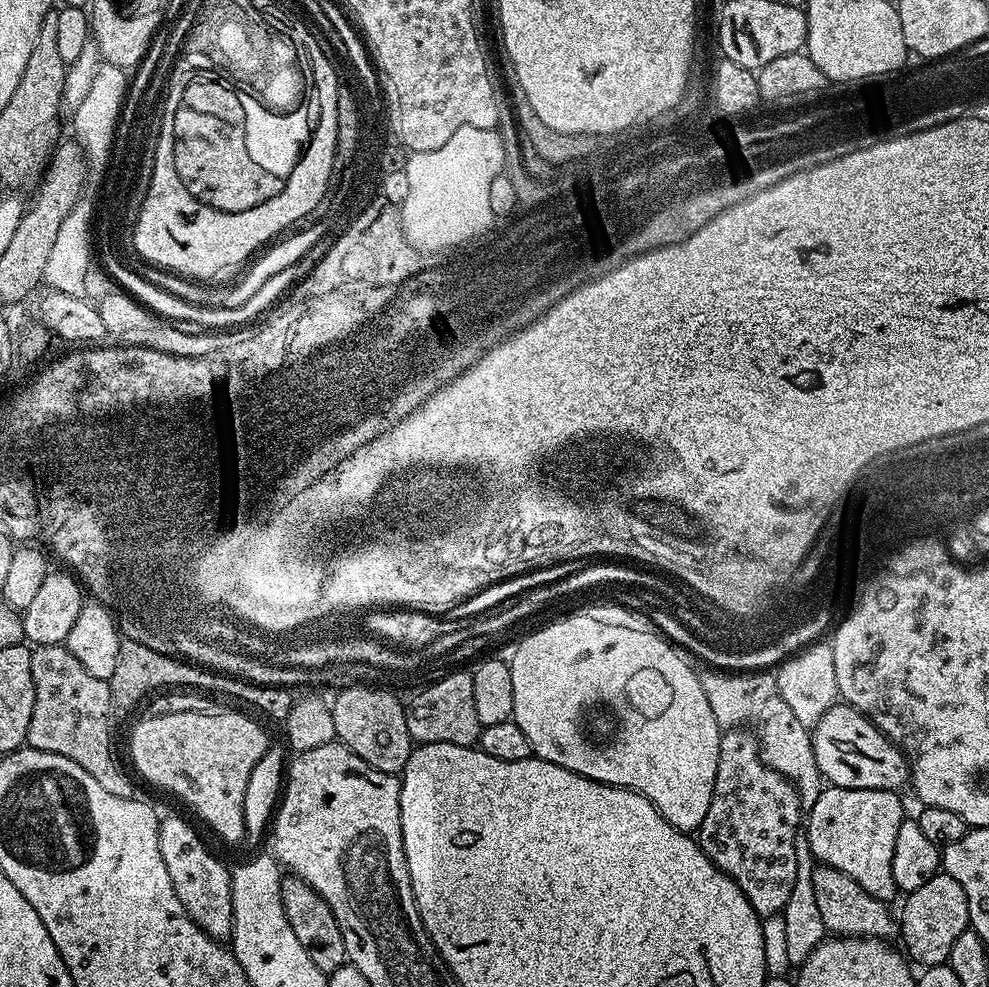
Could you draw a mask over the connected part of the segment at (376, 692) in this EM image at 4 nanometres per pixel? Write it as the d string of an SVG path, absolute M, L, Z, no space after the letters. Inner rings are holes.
M355 686L335 693L336 701L331 701L336 740L345 744L351 752L358 754L374 770L382 770L395 776L403 773L410 758L414 741L404 726L405 705L396 696L391 696L384 688L362 688Z

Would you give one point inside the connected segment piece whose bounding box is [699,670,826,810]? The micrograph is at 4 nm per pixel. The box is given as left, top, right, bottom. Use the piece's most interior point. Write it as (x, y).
(738, 698)

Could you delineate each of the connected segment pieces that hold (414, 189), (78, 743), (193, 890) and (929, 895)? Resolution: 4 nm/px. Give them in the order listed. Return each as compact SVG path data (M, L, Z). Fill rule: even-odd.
M462 126L462 130L454 130L450 142L446 146L438 146L438 150L414 152L407 157L402 177L408 183L408 195L404 198L404 206L398 211L398 219L404 227L405 238L413 247L421 252L443 252L453 250L467 240L483 237L481 228L489 221L486 190L492 180L493 172L502 170L506 161L504 140L499 131L487 128L478 130L474 126Z
M41 644L31 649L32 677L34 678L34 714L30 718L30 730L26 741L27 747L37 748L50 754L58 754L62 758L70 758L70 762L78 762L90 778L94 778L110 794L118 794L118 798L133 799L132 780L124 773L116 752L112 749L112 724L108 716L113 715L112 691L107 680L94 678L74 654L70 654L64 644Z
M164 816L158 830L158 850L162 850L162 862L166 862L166 870L170 873L170 882L174 882L174 890L190 918L205 934L217 942L224 942L232 935L232 873L229 865L224 865L210 849L204 845L202 837L188 820L180 816Z
M938 874L930 878L930 882L918 886L918 890L907 893L903 899L904 909L898 912L898 936L899 939L904 939L903 951L913 961L916 959L920 966L947 964L958 934L967 932L970 928L968 903L962 886L958 886L954 878Z

